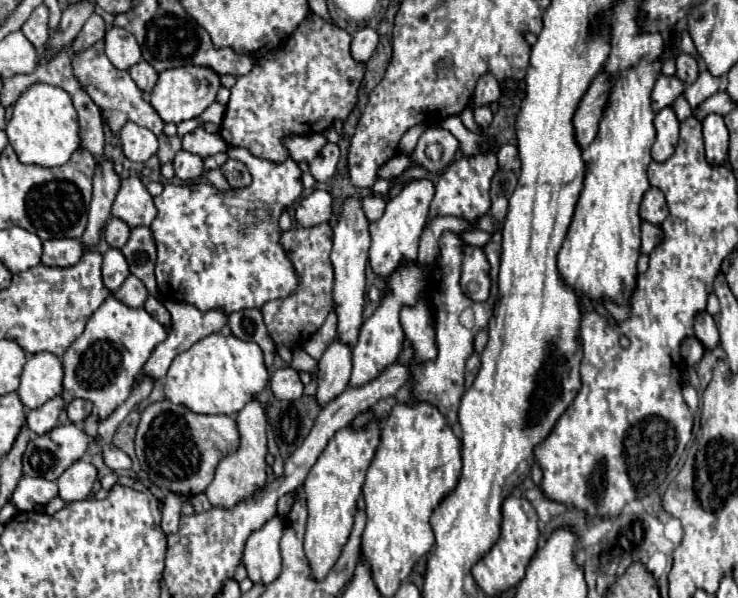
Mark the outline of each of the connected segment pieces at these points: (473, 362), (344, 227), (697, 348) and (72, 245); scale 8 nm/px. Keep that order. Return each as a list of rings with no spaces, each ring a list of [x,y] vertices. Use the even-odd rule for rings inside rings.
[[[472,353],[466,361],[466,387],[470,387],[474,383],[478,369],[480,369],[480,355]]]
[[[352,195],[344,199],[338,223],[334,227],[334,247],[332,247],[332,265],[334,265],[334,303],[338,313],[338,337],[346,345],[354,347],[358,341],[358,331],[362,325],[362,309],[366,297],[366,263],[368,263],[368,247],[370,247],[370,221],[362,209],[362,197]]]
[[[692,337],[692,339],[686,339],[684,343],[682,343],[682,357],[684,357],[684,361],[690,365],[690,363],[698,363],[700,359],[702,359],[702,355],[704,355],[704,347],[702,347],[702,343],[696,339],[696,337]]]
[[[50,239],[44,241],[42,265],[46,267],[72,267],[82,257],[82,243],[76,239]]]

